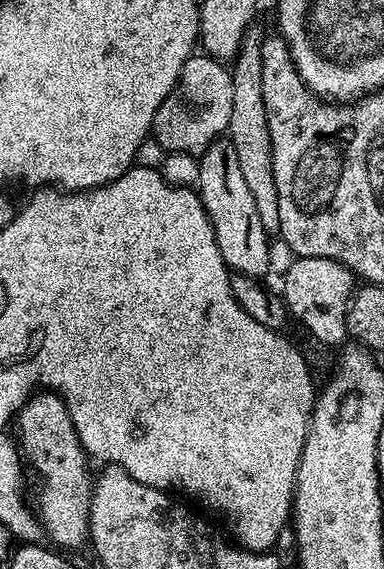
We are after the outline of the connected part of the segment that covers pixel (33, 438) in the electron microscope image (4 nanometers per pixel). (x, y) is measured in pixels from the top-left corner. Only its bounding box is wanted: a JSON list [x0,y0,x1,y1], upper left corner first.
[21,391,93,550]

